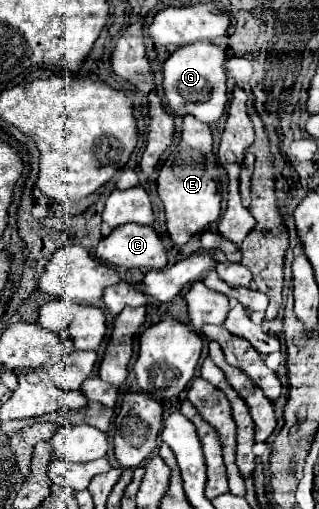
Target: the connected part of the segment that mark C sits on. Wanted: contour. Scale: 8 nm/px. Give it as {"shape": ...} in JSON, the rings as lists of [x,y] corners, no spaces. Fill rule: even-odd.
{"shape":[[[135,223],[116,227],[108,237],[102,237],[96,257],[126,269],[162,269],[168,261],[158,233],[151,226]]]}

